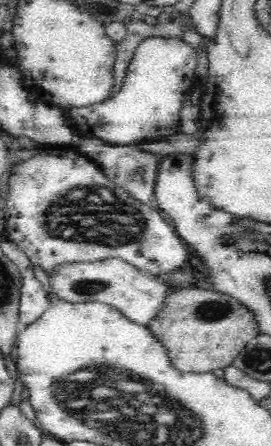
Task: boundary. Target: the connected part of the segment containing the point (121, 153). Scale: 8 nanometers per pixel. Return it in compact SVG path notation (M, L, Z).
M74 131L69 150L88 156L94 160L100 169L118 186L122 186L131 197L138 199L146 205L153 205L155 185L160 169L161 158L159 154L143 152L134 145L124 146L107 144L98 137L85 135Z

